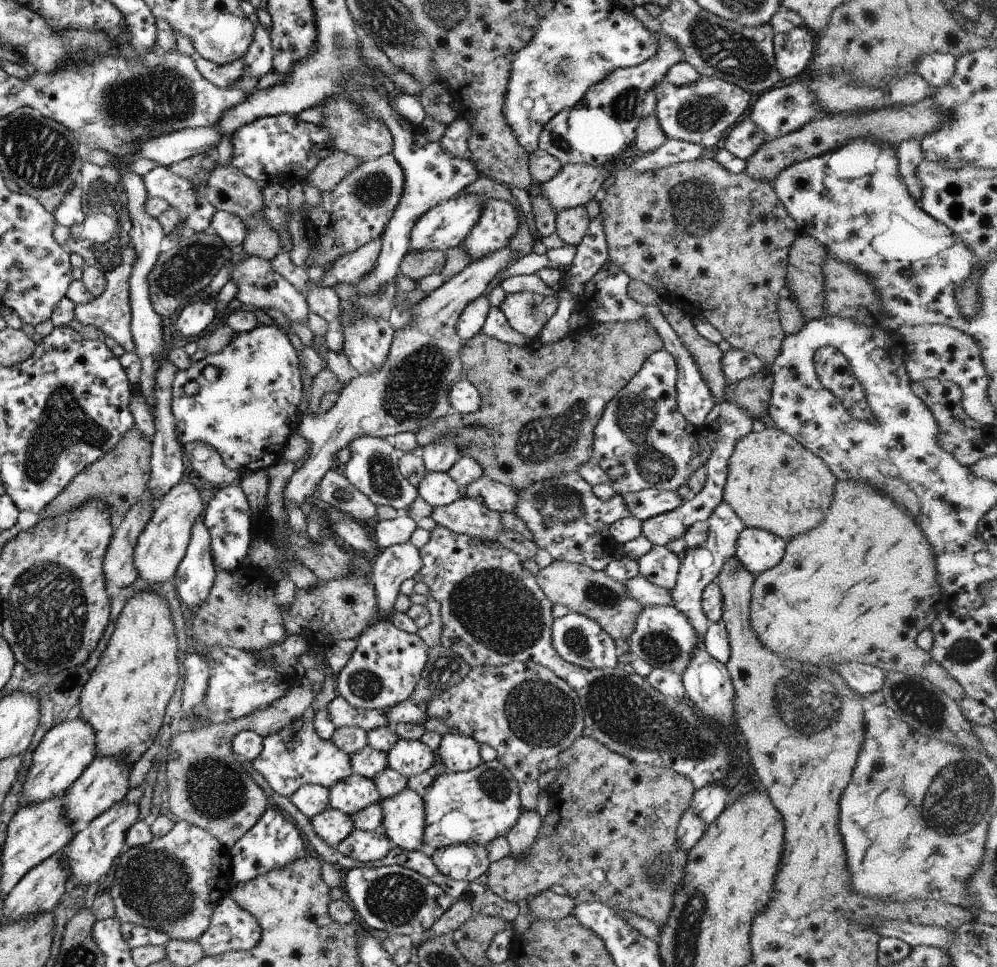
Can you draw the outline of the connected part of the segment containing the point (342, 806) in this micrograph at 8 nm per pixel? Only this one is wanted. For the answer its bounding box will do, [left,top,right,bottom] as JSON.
[328,773,380,815]

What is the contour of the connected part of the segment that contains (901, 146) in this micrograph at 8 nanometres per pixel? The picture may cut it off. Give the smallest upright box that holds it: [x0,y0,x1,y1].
[895,138,923,205]

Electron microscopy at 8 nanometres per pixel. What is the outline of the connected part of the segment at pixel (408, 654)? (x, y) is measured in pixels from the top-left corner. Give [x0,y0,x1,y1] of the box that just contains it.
[334,619,427,710]

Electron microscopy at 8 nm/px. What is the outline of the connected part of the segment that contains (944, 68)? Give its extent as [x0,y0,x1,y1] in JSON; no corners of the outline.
[914,52,956,97]

